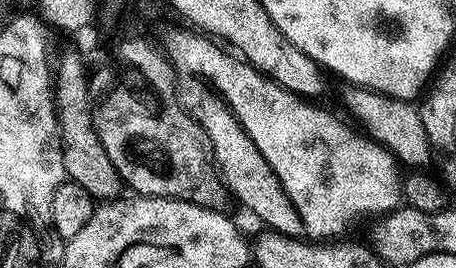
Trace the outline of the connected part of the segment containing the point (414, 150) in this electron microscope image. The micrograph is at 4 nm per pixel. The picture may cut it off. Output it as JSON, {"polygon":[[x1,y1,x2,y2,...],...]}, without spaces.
{"polygon":[[354,86,344,87,343,98,348,108,355,112,367,130,366,135,376,144,383,145,400,165,408,164,411,170,419,170,422,164,432,163,431,144,425,134,425,126,421,122,419,108,405,100,394,100,391,96,382,96,379,92,370,92,367,88]]}

